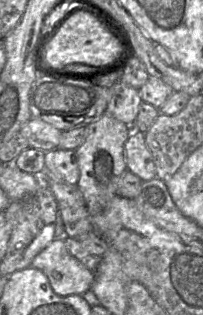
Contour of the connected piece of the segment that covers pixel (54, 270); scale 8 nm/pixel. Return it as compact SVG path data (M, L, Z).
M64 238L53 240L33 259L30 267L41 270L49 279L53 291L60 296L82 295L88 290L94 281L95 274L87 269L79 260L72 256L65 244Z

